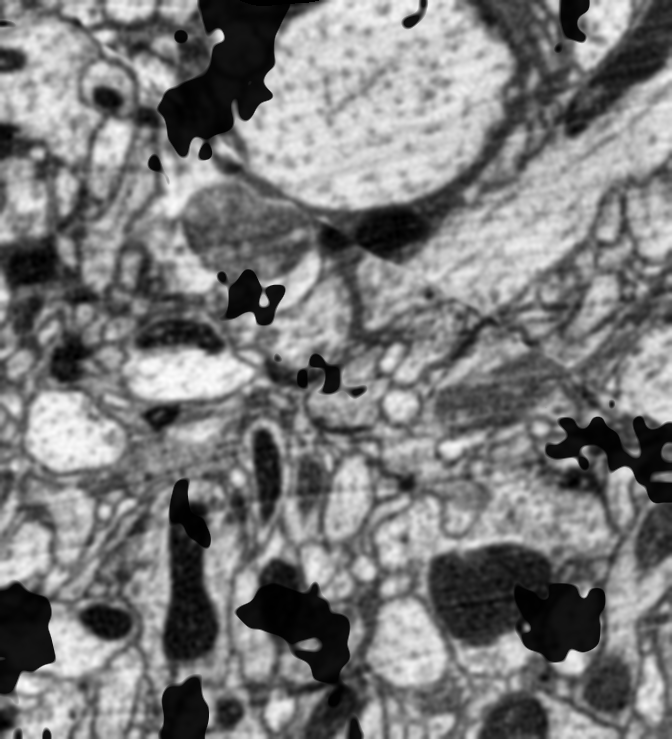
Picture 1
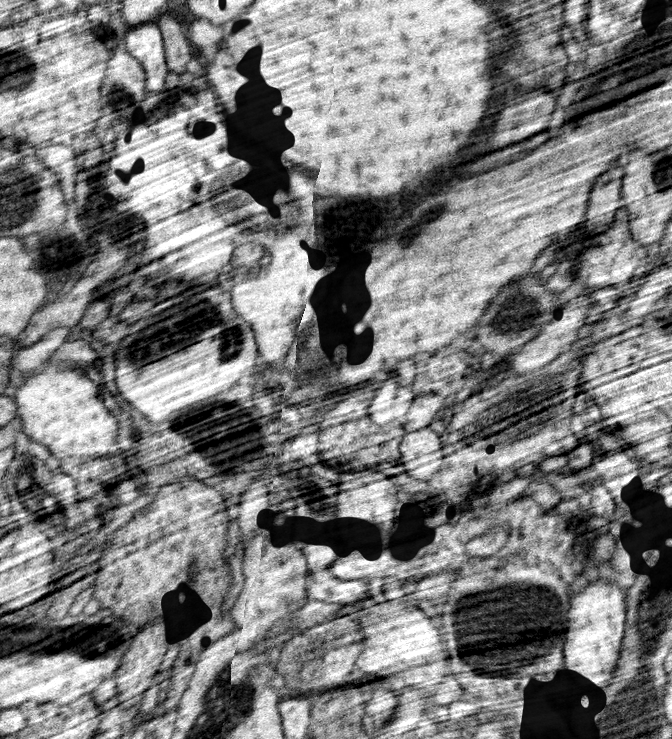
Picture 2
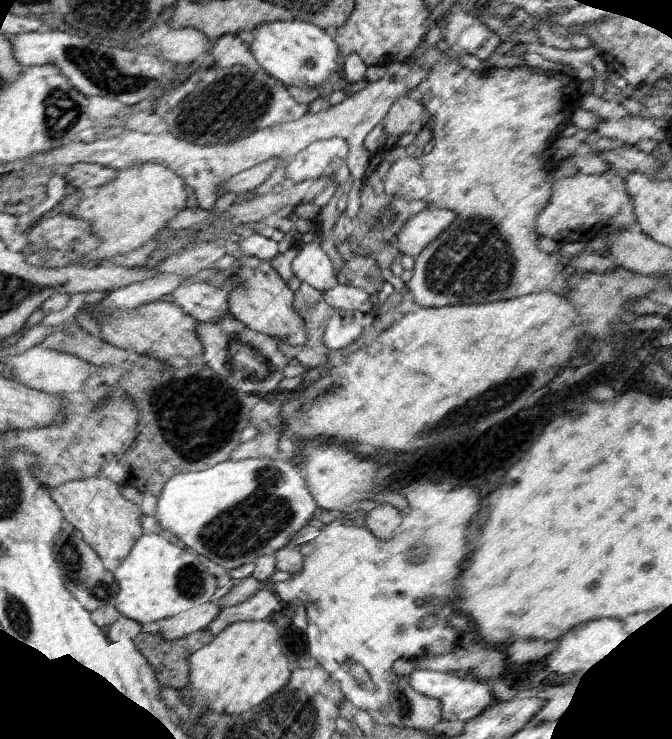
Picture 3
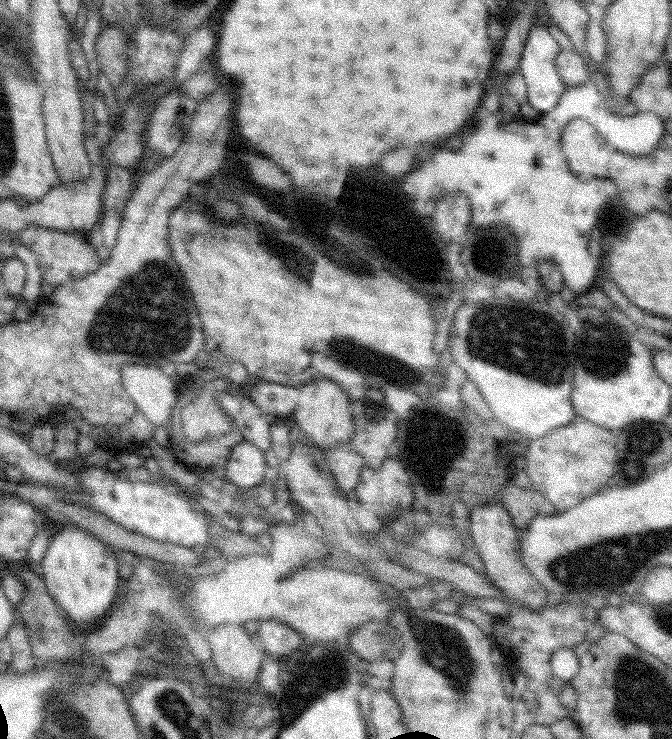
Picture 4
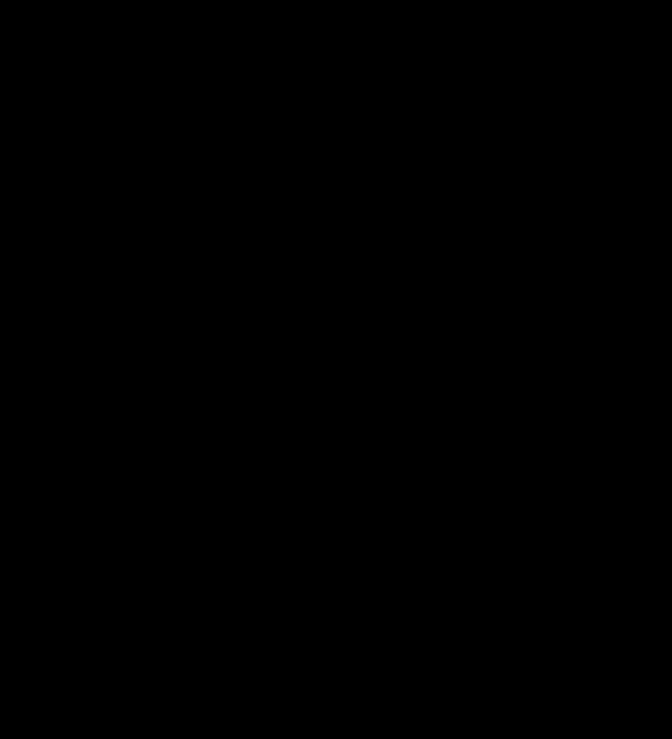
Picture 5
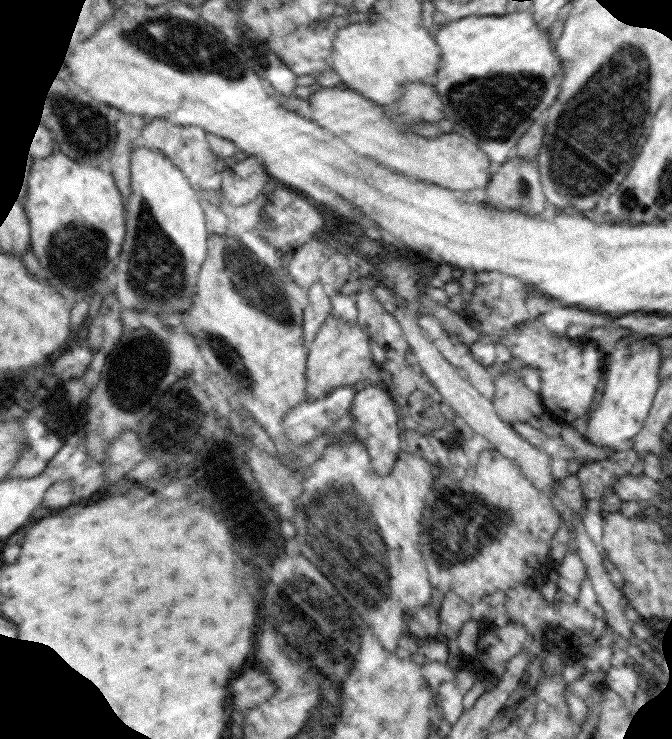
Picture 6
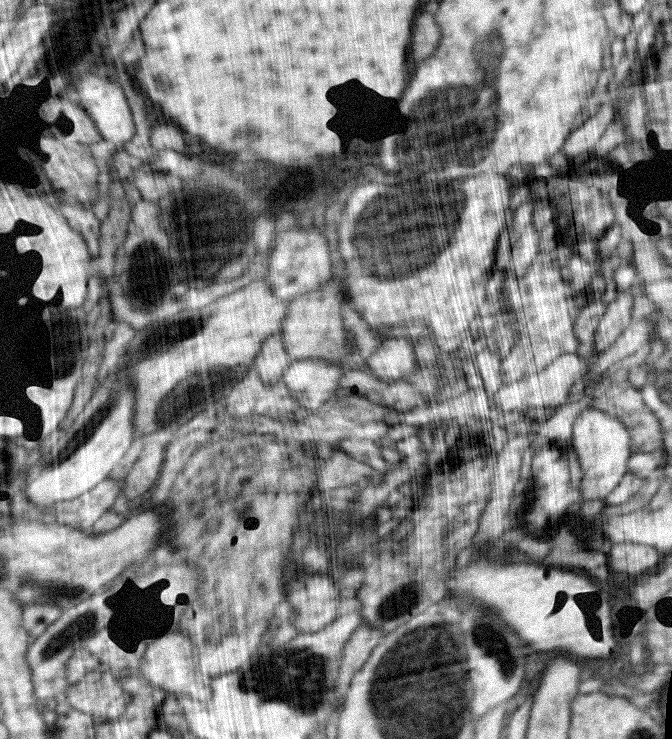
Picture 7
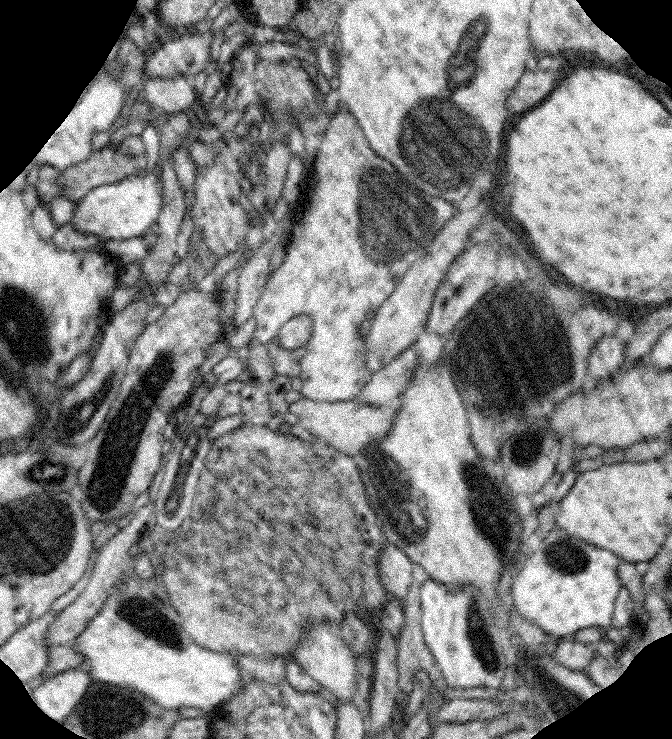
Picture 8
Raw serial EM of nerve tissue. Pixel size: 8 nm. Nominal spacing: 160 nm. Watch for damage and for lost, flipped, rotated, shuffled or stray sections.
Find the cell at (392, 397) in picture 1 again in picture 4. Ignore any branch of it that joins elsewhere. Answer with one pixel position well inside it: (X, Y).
(246, 467)

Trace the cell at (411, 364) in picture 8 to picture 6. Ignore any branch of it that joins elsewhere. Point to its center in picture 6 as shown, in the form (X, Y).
(315, 312)

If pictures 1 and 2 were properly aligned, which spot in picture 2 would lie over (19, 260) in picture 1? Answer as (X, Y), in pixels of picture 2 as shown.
(48, 262)

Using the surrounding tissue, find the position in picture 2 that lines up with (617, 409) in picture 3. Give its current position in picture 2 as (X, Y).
(422, 135)

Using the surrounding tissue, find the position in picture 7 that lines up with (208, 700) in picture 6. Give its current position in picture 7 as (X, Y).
(410, 23)

